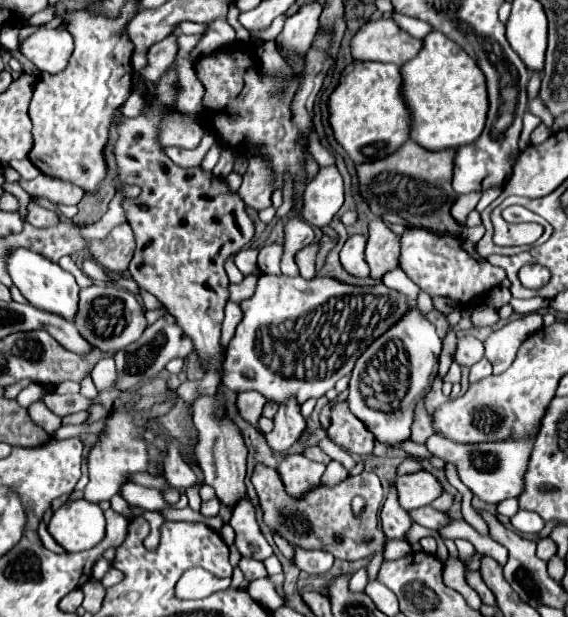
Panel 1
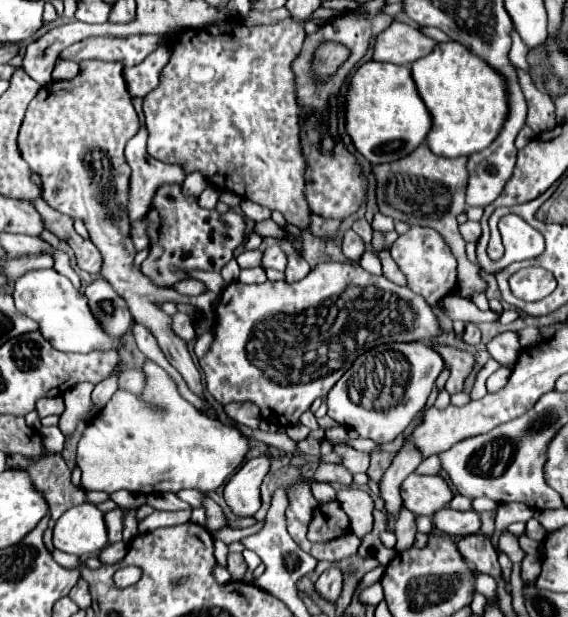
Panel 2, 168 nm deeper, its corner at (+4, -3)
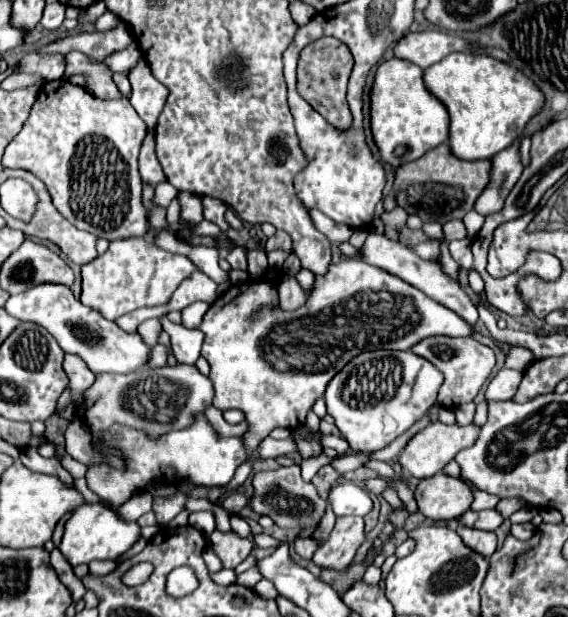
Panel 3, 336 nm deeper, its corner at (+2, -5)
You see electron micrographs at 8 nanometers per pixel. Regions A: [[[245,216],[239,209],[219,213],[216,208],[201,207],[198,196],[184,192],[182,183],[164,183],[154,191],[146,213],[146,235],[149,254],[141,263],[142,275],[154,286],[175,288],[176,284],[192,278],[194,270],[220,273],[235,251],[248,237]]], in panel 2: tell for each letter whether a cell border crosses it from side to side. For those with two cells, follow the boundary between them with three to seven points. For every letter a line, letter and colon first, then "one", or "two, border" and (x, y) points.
A: one

